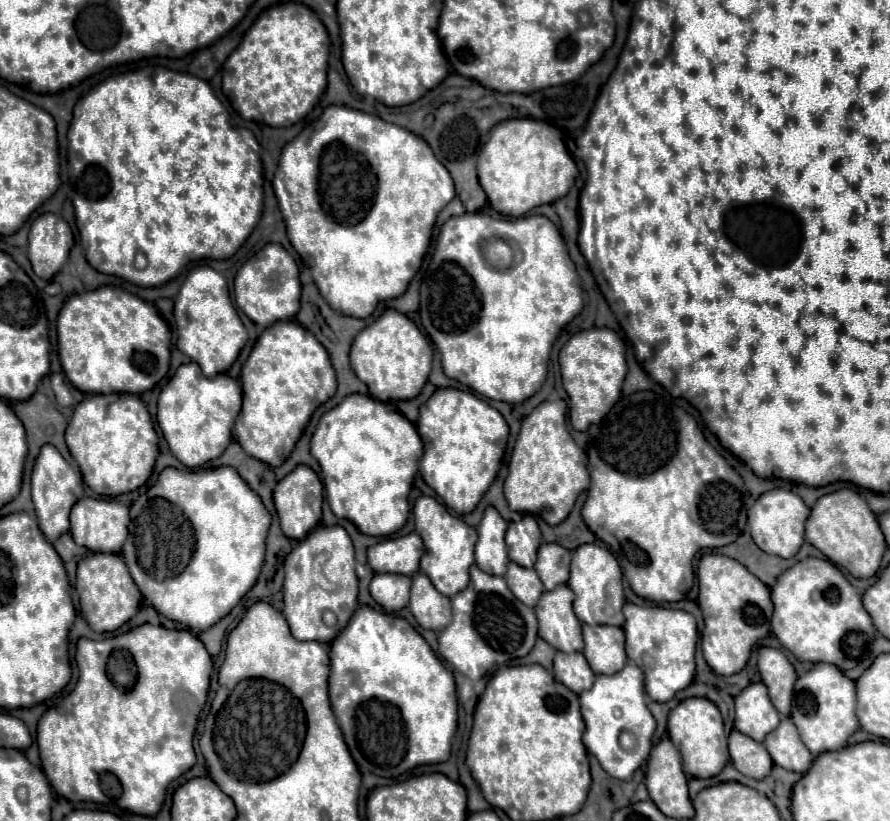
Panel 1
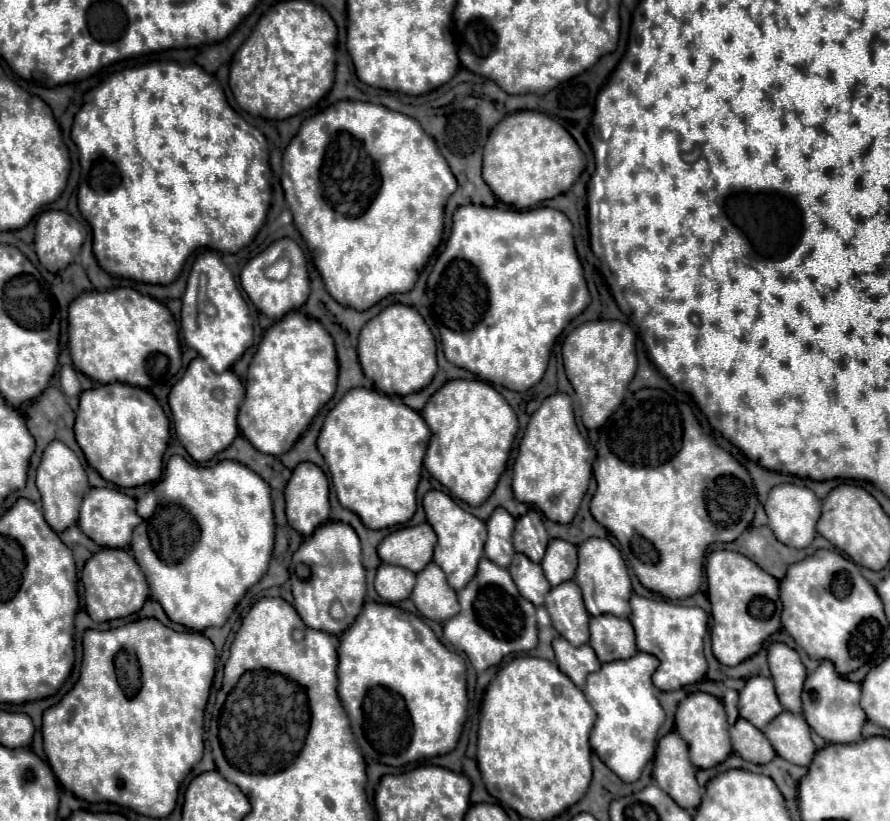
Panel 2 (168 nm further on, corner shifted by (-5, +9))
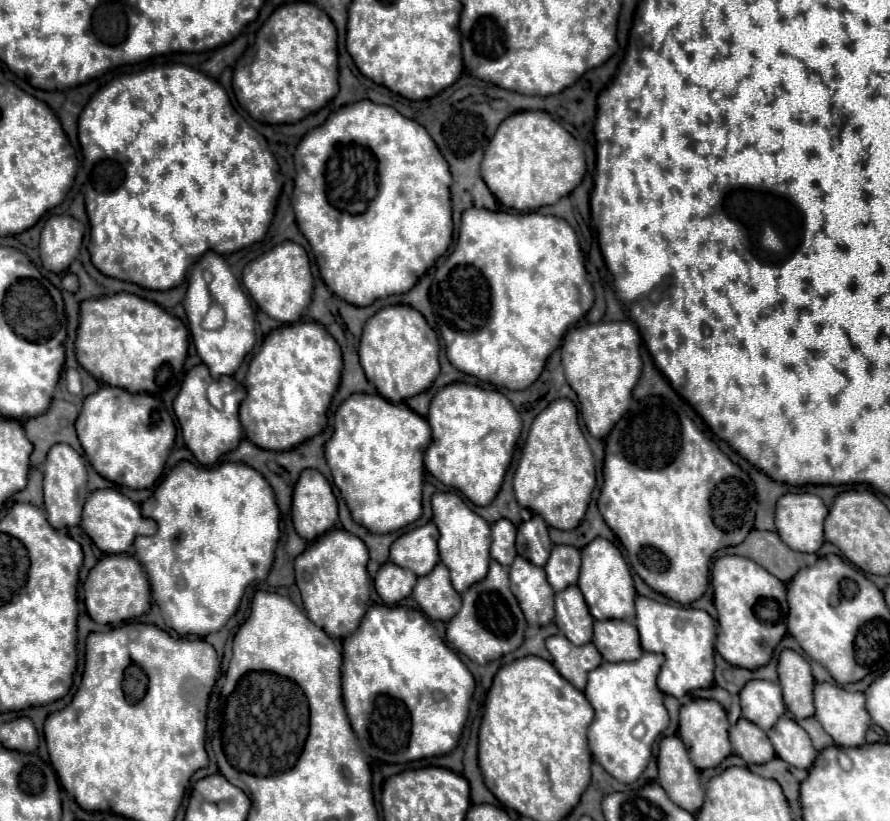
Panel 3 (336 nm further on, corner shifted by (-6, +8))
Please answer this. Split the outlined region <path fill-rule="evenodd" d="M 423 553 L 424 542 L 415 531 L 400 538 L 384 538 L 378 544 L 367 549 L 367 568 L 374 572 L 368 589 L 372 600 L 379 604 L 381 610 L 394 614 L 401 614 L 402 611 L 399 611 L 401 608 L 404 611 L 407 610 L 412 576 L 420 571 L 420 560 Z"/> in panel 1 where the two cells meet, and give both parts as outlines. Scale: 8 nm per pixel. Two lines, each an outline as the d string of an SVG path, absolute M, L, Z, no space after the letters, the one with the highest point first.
M415 531L400 538L384 538L367 549L367 568L374 573L393 573L412 577L420 571L420 560L423 553L424 542Z
M374 573L369 584L372 600L386 613L401 614L407 610L412 577L393 573Z

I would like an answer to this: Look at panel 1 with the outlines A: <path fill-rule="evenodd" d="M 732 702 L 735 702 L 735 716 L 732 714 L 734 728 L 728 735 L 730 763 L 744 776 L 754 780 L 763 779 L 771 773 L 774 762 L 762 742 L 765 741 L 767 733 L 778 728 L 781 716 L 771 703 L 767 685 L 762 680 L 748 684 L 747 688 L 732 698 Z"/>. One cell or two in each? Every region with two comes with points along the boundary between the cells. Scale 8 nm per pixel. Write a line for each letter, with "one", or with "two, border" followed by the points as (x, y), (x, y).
A: two, border (733, 728), (747, 735), (761, 742)

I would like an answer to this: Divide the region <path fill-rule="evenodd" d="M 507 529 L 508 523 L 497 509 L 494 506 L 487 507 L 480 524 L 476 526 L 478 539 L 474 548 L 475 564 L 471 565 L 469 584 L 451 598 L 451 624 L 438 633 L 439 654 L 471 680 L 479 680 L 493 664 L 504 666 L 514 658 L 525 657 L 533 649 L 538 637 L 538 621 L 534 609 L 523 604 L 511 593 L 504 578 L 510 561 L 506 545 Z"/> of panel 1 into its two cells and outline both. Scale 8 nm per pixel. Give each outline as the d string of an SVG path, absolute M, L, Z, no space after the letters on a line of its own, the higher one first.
M489 506L485 510L480 520L480 524L476 526L476 532L478 539L476 540L474 548L474 563L486 574L492 574L494 576L504 577L507 573L507 567L510 561L508 558L508 548L506 545L506 532L508 529L508 523L501 514L495 509L494 506Z
M471 565L467 587L451 598L452 621L439 635L439 654L461 674L479 680L493 664L504 666L533 649L538 637L538 621L532 607L511 593L504 577L486 574Z

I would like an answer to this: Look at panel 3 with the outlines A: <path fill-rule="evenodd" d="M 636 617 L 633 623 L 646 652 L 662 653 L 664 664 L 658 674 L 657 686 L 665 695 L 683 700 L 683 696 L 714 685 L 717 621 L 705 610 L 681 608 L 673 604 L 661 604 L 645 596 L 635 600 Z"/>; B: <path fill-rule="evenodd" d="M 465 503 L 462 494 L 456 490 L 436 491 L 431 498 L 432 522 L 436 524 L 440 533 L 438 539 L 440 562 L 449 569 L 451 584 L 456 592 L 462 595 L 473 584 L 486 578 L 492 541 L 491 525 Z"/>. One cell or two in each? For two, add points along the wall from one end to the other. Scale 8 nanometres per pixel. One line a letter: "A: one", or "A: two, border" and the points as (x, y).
A: one
B: one

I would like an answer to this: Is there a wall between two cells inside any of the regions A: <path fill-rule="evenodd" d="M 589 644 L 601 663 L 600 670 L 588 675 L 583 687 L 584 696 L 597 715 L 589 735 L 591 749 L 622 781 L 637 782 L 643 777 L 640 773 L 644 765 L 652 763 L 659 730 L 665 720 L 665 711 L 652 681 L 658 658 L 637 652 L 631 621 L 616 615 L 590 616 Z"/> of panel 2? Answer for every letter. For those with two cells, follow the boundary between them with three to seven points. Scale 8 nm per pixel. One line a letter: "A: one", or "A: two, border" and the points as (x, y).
A: two, border (637, 652), (629, 658), (612, 660), (601, 664)

